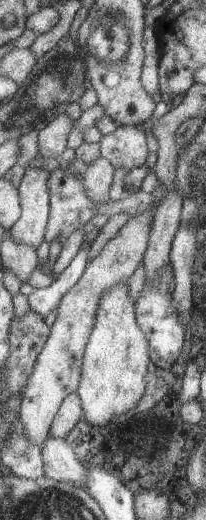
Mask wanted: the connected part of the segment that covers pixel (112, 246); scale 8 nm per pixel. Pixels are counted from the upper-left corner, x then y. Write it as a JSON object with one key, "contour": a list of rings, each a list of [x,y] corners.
{"contour":[[[151,214],[131,216],[115,238],[101,248],[99,256],[88,262],[84,274],[73,289],[61,298],[57,319],[53,322],[52,335],[48,337],[44,351],[36,361],[35,371],[22,393],[18,411],[19,419],[25,428],[25,436],[33,446],[37,444],[43,450],[49,440],[49,426],[59,414],[61,404],[80,389],[84,353],[87,351],[89,336],[96,325],[101,296],[104,295],[105,288],[132,279],[137,268],[143,264],[145,252],[148,251],[148,241],[151,239],[152,222]]]}

